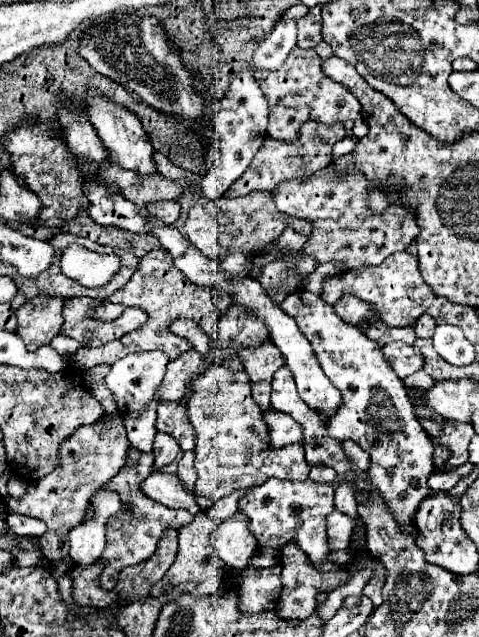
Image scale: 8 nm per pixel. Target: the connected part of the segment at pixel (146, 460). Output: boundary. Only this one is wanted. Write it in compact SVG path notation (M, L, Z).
M153 451L141 453L137 465L125 465L115 477L111 477L103 485L105 489L111 489L121 497L121 509L113 517L109 517L109 521L105 525L107 543L101 553L105 567L99 575L99 587L105 591L115 589L117 577L123 567L135 565L135 563L141 563L141 561L147 561L149 557L153 557L163 531L181 529L183 525L187 525L193 519L193 515L185 509L171 509L171 507L165 507L165 505L145 497L145 493L141 491L141 483L153 473L153 461L155 461Z

